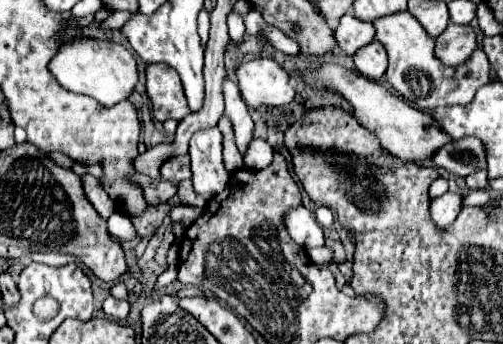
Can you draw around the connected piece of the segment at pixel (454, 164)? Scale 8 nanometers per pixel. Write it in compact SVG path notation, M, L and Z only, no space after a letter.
M463 137L459 141L451 141L435 153L433 163L451 175L467 177L477 169L487 167L485 145L481 145L477 137Z

